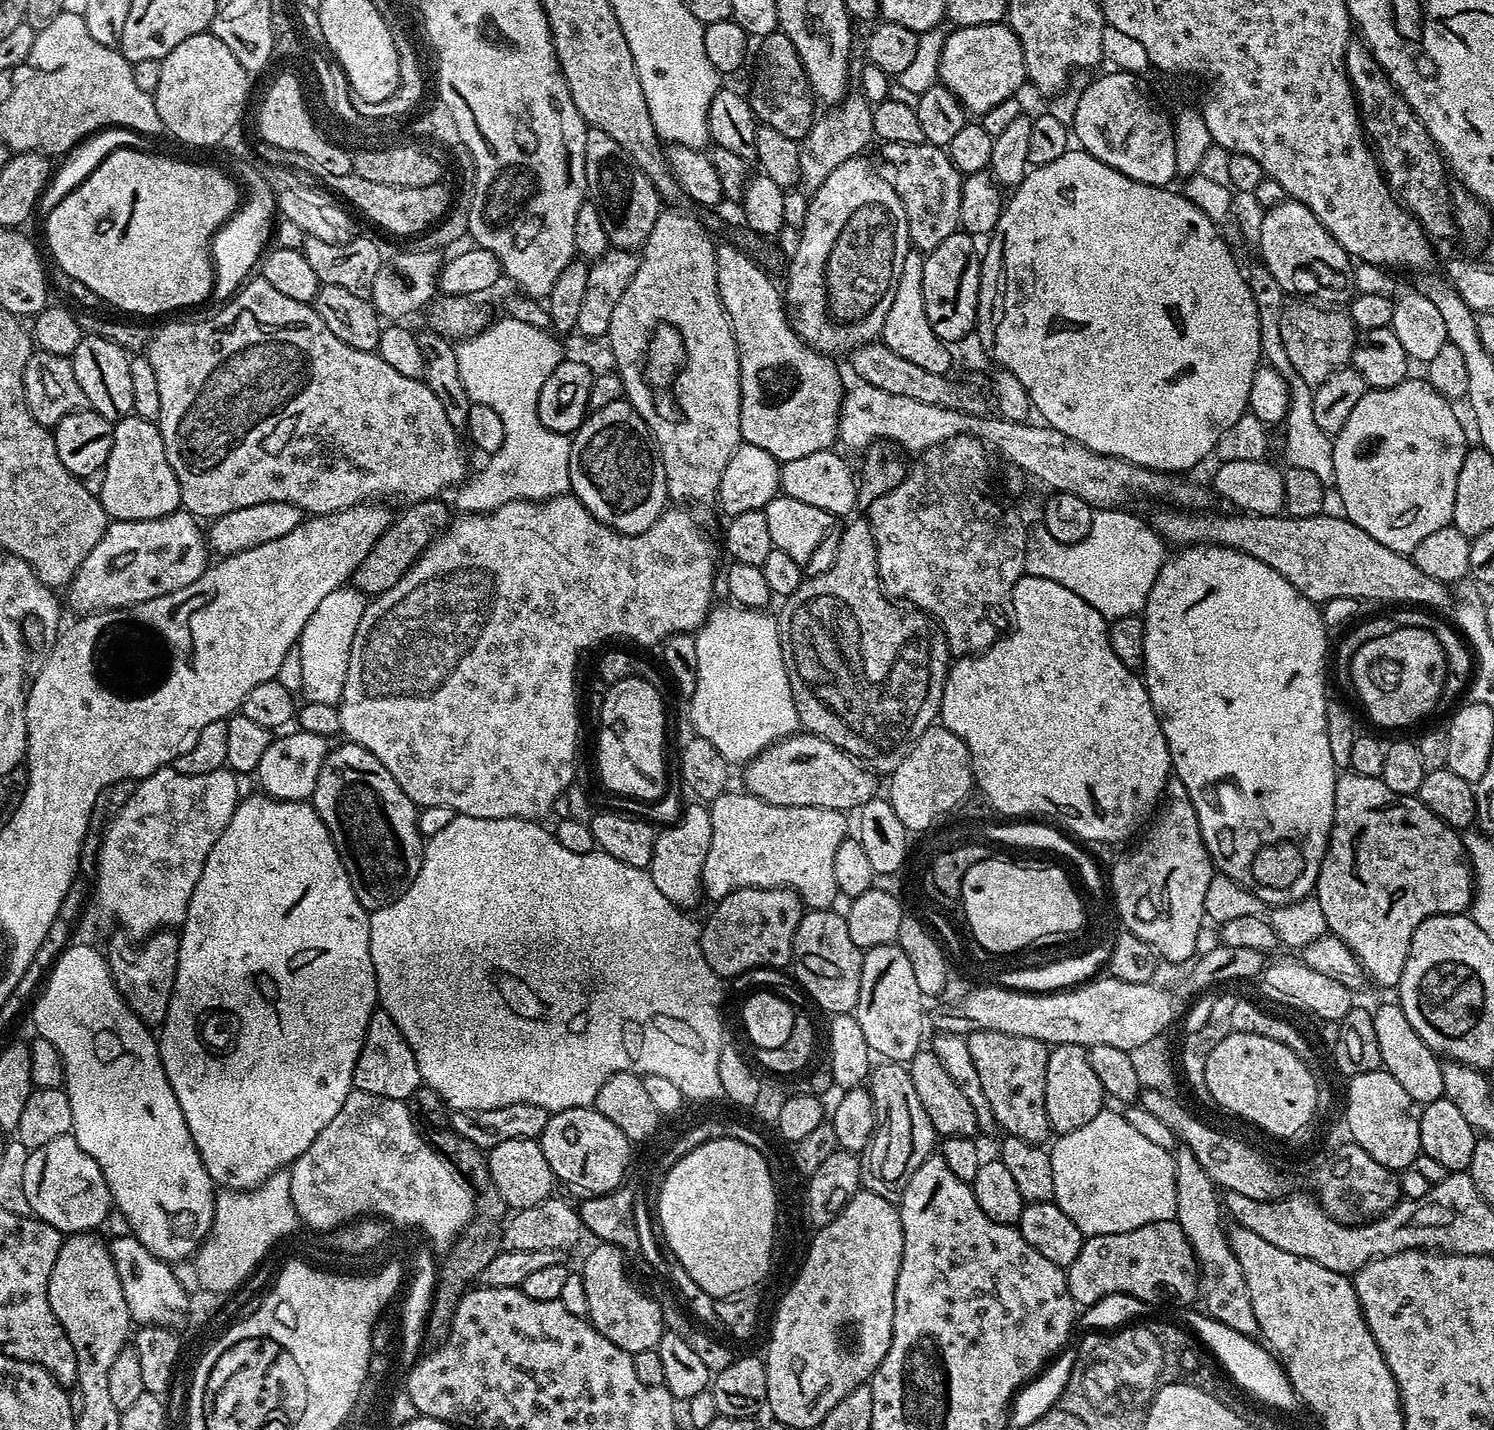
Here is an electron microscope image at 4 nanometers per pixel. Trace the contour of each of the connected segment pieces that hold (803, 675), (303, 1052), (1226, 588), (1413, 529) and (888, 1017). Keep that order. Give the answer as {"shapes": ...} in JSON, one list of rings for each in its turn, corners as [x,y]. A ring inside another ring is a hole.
{"shapes":[[[[867,519],[855,520],[848,522],[853,522],[853,524],[845,523],[843,525],[840,541],[838,542],[838,554],[834,554],[834,562],[830,566],[830,570],[826,570],[817,576],[805,578],[798,586],[798,590],[794,590],[794,594],[790,594],[783,601],[784,609],[778,612],[780,645],[782,646],[782,658],[786,666],[786,674],[790,678],[790,690],[794,698],[794,706],[798,710],[800,728],[805,733],[818,738],[826,738],[826,742],[838,746],[847,756],[851,756],[853,760],[867,766],[873,773],[881,774],[880,772],[884,772],[884,774],[890,774],[902,762],[902,758],[906,758],[906,754],[910,754],[912,746],[918,742],[918,738],[922,738],[925,730],[937,723],[940,714],[940,703],[942,702],[942,690],[950,667],[950,653],[944,632],[927,612],[919,610],[903,612],[902,609],[895,608],[895,606],[900,606],[893,603],[884,589],[880,587],[874,534],[870,530]]],[[[245,795],[236,805],[226,830],[222,830],[218,842],[214,842],[214,846],[206,858],[202,878],[198,878],[198,882],[194,886],[194,894],[190,894],[190,906],[186,910],[186,918],[182,925],[182,931],[179,933],[180,949],[178,950],[176,981],[172,987],[172,997],[170,998],[170,1010],[166,1010],[164,1023],[158,1028],[160,1061],[166,1070],[170,1090],[174,1090],[174,1094],[178,1098],[178,1106],[182,1106],[182,1118],[186,1118],[186,1126],[190,1126],[190,1138],[194,1138],[194,1146],[198,1150],[200,1160],[206,1166],[206,1174],[210,1174],[213,1185],[219,1186],[221,1189],[239,1188],[247,1190],[257,1188],[275,1172],[291,1166],[303,1154],[306,1146],[310,1146],[310,1142],[314,1142],[314,1138],[318,1138],[318,1134],[322,1134],[322,1130],[326,1130],[326,1125],[333,1120],[334,1114],[338,1114],[338,1110],[342,1110],[342,1102],[346,1102],[346,1098],[354,1091],[352,1087],[354,1066],[358,1062],[358,1054],[362,1050],[362,1042],[366,1038],[366,1026],[370,1022],[373,1012],[377,1011],[378,1008],[374,962],[370,962],[370,922],[368,921],[370,913],[362,906],[362,902],[358,902],[358,894],[354,894],[354,886],[350,886],[350,874],[346,874],[346,866],[342,866],[342,858],[334,846],[330,830],[322,822],[322,818],[311,803],[303,800],[275,800],[273,796],[255,795]]],[[[1194,544],[1184,546],[1179,549],[1177,556],[1169,555],[1164,561],[1162,570],[1158,570],[1158,578],[1154,578],[1154,586],[1150,586],[1150,594],[1146,598],[1146,606],[1143,610],[1144,617],[1144,666],[1142,669],[1142,679],[1148,693],[1150,702],[1156,711],[1158,722],[1162,726],[1162,734],[1166,734],[1166,746],[1170,750],[1172,759],[1172,771],[1186,786],[1186,794],[1190,794],[1190,802],[1194,802],[1194,814],[1198,818],[1198,826],[1202,834],[1202,842],[1208,851],[1208,857],[1212,859],[1215,871],[1226,875],[1234,882],[1238,882],[1243,888],[1249,888],[1265,906],[1275,906],[1278,904],[1296,904],[1299,900],[1309,899],[1313,895],[1316,887],[1316,879],[1320,873],[1320,867],[1324,861],[1324,851],[1328,849],[1328,835],[1332,833],[1332,823],[1334,822],[1334,786],[1338,769],[1334,758],[1330,758],[1330,738],[1326,738],[1326,710],[1330,703],[1330,697],[1324,693],[1324,659],[1329,659],[1330,644],[1328,648],[1329,629],[1324,626],[1324,618],[1321,609],[1313,601],[1307,600],[1278,570],[1270,570],[1266,562],[1258,562],[1258,558],[1250,558],[1250,554],[1239,552],[1233,548],[1221,548],[1218,544]]],[[[1409,378],[1398,386],[1364,392],[1346,424],[1334,436],[1334,489],[1340,495],[1343,515],[1354,526],[1366,530],[1374,542],[1410,554],[1434,530],[1451,525],[1454,490],[1458,490],[1458,474],[1470,447],[1464,424],[1452,408],[1453,401],[1438,394],[1427,379]]],[[[899,944],[874,946],[864,952],[854,1015],[858,1026],[862,1026],[869,1053],[877,1052],[884,1062],[903,1065],[911,1062],[923,1045],[920,1043],[924,1040],[924,1004],[926,998],[918,990],[914,969]]]]}

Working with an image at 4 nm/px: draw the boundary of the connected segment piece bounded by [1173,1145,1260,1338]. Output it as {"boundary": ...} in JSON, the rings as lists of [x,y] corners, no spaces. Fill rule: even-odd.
{"boundary":[[[1179,1145],[1174,1152],[1175,1162],[1175,1212],[1176,1223],[1182,1227],[1190,1242],[1197,1260],[1199,1272],[1198,1292],[1200,1302],[1203,1302],[1205,1313],[1216,1321],[1234,1328],[1234,1330],[1251,1337],[1260,1333],[1258,1320],[1254,1316],[1250,1292],[1242,1274],[1238,1260],[1230,1243],[1227,1231],[1222,1230],[1222,1204],[1218,1189],[1198,1163],[1198,1158],[1191,1153],[1190,1148]]]}

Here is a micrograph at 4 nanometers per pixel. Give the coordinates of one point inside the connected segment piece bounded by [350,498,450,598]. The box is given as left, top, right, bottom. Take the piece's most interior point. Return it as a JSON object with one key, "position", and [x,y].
{"position":[409,535]}

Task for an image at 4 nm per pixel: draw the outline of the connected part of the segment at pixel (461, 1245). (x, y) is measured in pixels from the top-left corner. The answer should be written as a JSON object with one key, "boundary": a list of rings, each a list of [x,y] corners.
{"boundary":[[[432,1124],[423,1129],[424,1138],[437,1154],[444,1156],[456,1167],[456,1172],[466,1178],[474,1193],[474,1215],[472,1223],[456,1237],[455,1244],[447,1249],[448,1256],[439,1265],[439,1280],[433,1290],[432,1308],[429,1311],[428,1322],[425,1326],[425,1341],[435,1346],[446,1342],[450,1334],[450,1322],[454,1322],[454,1310],[458,1310],[458,1302],[462,1302],[465,1292],[480,1279],[482,1270],[486,1270],[490,1258],[501,1251],[502,1225],[506,1220],[506,1205],[502,1194],[494,1186],[494,1178],[490,1178],[490,1166],[485,1149],[474,1146],[470,1138],[462,1138],[450,1126],[444,1128],[440,1124]]]}

